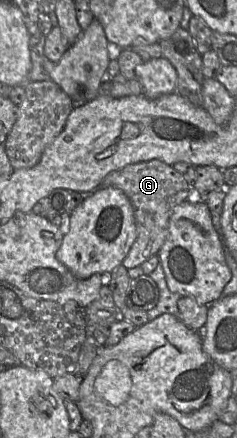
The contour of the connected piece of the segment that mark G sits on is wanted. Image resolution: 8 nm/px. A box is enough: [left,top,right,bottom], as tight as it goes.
[100,159,193,269]

